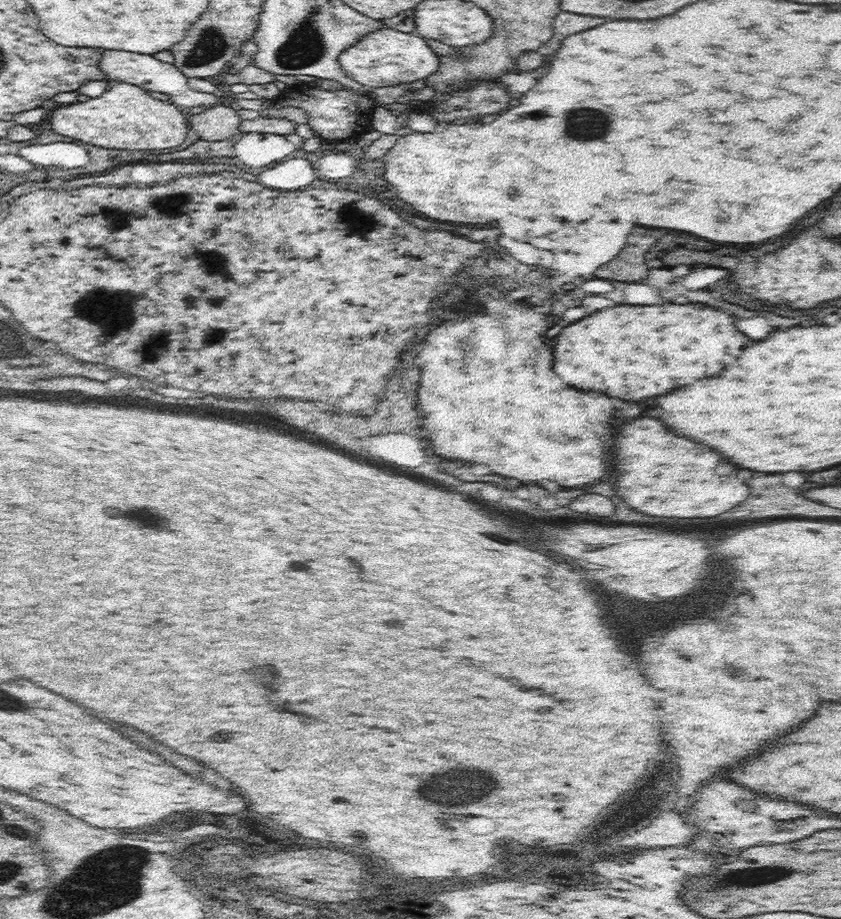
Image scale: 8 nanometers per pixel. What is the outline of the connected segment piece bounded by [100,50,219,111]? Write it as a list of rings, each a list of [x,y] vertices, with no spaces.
[[[104,50],[100,58],[100,68],[106,72],[106,79],[124,81],[143,88],[146,91],[162,92],[170,96],[169,101],[182,111],[189,111],[193,106],[213,107],[218,102],[214,93],[196,92],[188,86],[188,78],[172,63],[162,62],[148,54],[126,52],[126,50]]]

